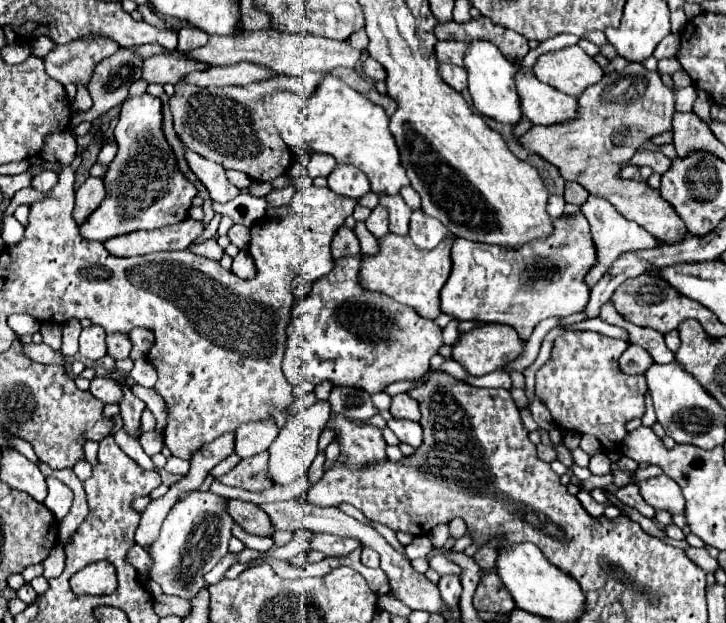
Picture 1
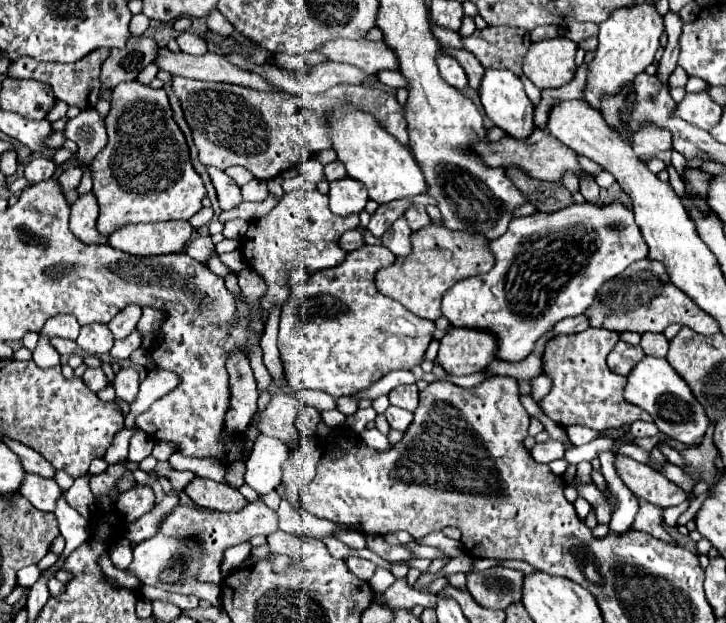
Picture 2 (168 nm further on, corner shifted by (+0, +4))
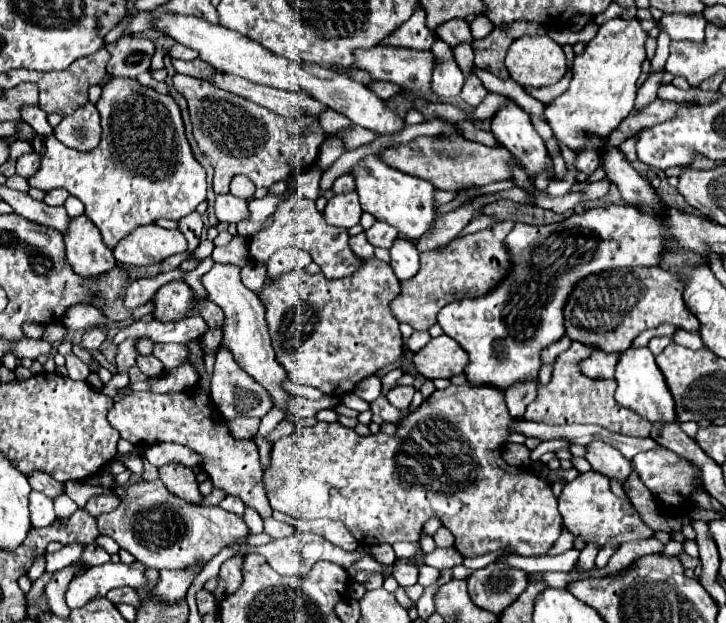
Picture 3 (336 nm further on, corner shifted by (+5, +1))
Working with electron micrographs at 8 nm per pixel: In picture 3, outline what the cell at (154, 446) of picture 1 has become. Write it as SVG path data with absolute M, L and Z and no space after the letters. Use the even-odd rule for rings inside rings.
M156 443L156 445L150 445L144 451L144 457L154 467L162 467L162 465L166 465L166 461L176 461L176 463L182 463L182 465L194 469L194 467L198 467L202 463L202 457L198 457L194 451L190 451L186 447L180 447L176 443Z

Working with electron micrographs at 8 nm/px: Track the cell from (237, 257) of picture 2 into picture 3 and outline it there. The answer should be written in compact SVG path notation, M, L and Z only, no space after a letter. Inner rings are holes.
M174 269L174 271L164 273L164 275L158 275L158 277L142 277L142 279L136 279L136 281L130 283L130 287L126 291L124 305L132 311L132 309L144 305L146 301L150 301L164 283L174 281L174 279L182 279L182 277L184 277L184 271Z

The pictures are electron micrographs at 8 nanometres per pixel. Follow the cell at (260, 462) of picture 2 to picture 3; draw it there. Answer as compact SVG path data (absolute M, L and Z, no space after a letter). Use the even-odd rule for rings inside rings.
M246 509L244 511L244 521L246 521L246 527L250 531L250 535L256 535L256 533L262 533L262 519L256 511L250 511Z

